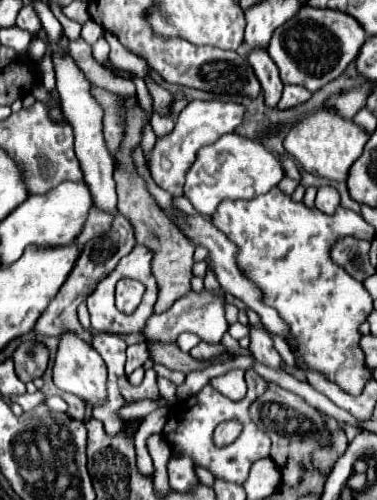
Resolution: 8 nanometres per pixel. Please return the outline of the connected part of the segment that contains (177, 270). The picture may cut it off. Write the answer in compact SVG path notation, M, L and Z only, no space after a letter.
M123 97L125 99L125 117L123 117L123 125L125 125L125 137L121 141L121 149L117 149L115 153L115 173L113 179L117 183L117 195L119 195L119 203L117 209L121 215L125 215L133 227L135 227L135 237L137 243L147 245L149 249L153 249L155 257L153 257L153 275L157 279L159 285L159 299L157 305L153 307L153 313L163 313L165 309L169 309L179 297L183 297L185 293L191 291L191 267L193 267L193 251L195 245L177 229L177 225L173 225L169 221L169 217L165 217L165 213L161 213L161 207L155 203L155 199L151 197L151 193L147 191L145 179L139 175L131 153L133 149L141 143L141 131L145 125L149 125L149 117L151 113L143 111L143 107L139 105L137 97Z

